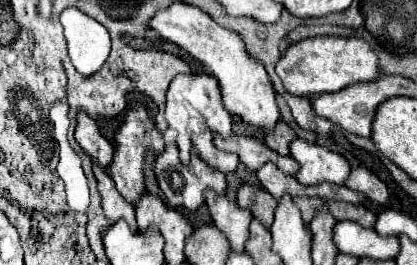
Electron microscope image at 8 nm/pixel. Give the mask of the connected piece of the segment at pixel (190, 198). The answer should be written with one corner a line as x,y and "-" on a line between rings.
165,144
163,152
155,158
153,162
153,174
157,178
159,188
163,190
167,204
173,208
187,208
187,210
197,210
203,202
205,196
203,192
207,188
223,194
225,192
225,174
221,172
213,172
213,168
209,168
209,164
203,164
203,160
193,152
189,164
181,164
179,160
179,148
175,144

